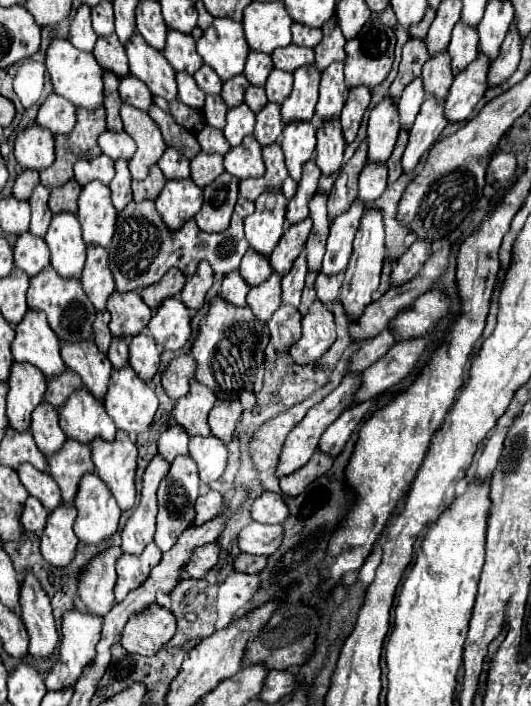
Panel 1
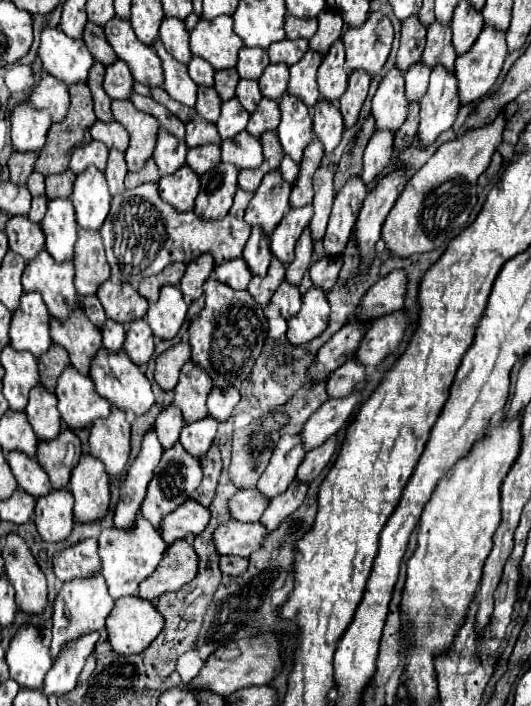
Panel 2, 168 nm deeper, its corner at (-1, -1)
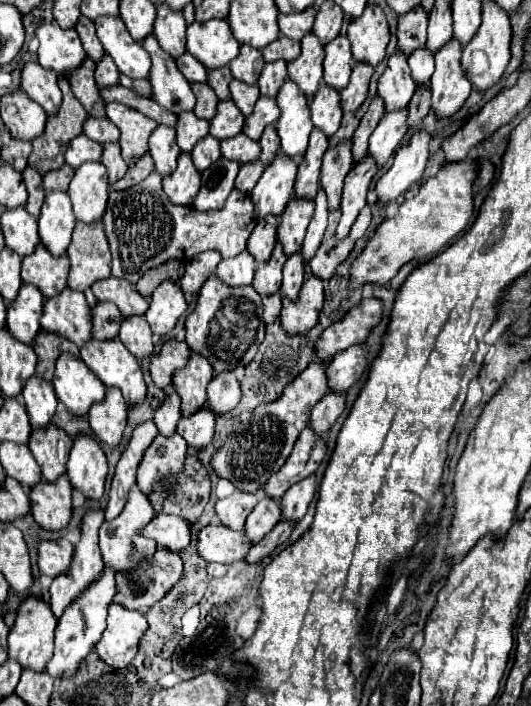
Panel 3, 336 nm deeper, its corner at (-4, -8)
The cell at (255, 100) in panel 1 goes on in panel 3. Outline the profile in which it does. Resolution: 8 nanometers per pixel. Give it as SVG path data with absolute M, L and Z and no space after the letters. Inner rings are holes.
M234 80L230 82L230 92L232 92L232 100L234 104L242 110L244 116L248 116L252 110L254 110L254 104L256 100L260 98L260 90L256 84L246 84L246 82L240 82L240 80Z

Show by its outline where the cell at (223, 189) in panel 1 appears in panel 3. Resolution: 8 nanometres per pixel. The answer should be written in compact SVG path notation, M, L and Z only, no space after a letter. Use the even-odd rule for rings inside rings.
M220 158L202 172L202 188L198 192L198 198L194 200L194 208L200 212L208 210L222 210L226 204L230 192L234 190L234 180L240 166L238 162L230 162L226 158Z

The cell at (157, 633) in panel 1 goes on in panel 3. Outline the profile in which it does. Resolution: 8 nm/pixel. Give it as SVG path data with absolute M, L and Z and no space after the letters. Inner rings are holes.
M112 602L108 610L108 626L102 634L96 654L114 668L128 666L138 654L140 640L148 632L148 620L140 612L130 612L122 604Z

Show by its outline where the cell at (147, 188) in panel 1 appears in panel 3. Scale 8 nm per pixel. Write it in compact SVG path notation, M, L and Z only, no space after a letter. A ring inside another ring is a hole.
M144 154L132 168L128 168L126 176L124 176L122 180L118 180L118 182L116 182L114 186L110 186L110 188L114 188L114 190L126 190L126 188L142 182L144 178L148 178L148 176L152 174L152 170L154 170L152 156L150 156L150 154Z

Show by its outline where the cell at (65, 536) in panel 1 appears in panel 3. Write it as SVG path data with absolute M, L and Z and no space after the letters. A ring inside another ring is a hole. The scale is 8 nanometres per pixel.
M64 476L58 482L40 482L30 490L32 516L48 532L60 532L72 518L72 486Z

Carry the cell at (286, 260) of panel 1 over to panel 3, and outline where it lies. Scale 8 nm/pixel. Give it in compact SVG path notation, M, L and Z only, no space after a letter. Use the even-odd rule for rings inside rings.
M292 198L290 206L286 206L286 214L282 214L278 226L278 242L284 246L286 256L292 256L302 248L312 214L314 202L298 202L298 198Z

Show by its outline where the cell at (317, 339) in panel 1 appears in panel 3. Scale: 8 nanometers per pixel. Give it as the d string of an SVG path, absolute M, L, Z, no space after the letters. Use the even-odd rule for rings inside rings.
M310 278L302 284L298 302L282 302L280 322L288 334L306 334L318 324L318 316L324 306L324 288L322 280Z

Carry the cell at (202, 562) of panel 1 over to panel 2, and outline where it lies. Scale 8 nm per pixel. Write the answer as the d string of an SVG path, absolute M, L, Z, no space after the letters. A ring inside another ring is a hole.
M177 539L167 547L167 555L163 555L163 563L159 563L155 573L141 583L139 597L153 601L167 591L181 589L197 575L197 563L195 549L187 541Z

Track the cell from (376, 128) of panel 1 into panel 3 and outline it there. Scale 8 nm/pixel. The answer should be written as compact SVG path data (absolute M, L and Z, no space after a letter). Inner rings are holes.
M396 52L388 60L388 68L380 76L378 82L378 96L384 100L386 112L400 112L408 108L408 102L412 100L416 92L416 84L410 78L410 68L406 62L406 54Z

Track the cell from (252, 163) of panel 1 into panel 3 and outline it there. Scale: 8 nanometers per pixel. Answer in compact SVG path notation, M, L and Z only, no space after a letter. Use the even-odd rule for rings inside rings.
M238 134L234 138L222 140L222 156L240 164L248 164L260 158L260 144L246 138L246 134Z

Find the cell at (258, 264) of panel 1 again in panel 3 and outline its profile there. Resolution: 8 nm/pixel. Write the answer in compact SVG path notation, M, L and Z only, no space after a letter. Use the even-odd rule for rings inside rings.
M266 218L266 222L258 222L248 238L248 252L254 256L258 264L266 264L276 246L276 228L278 218Z

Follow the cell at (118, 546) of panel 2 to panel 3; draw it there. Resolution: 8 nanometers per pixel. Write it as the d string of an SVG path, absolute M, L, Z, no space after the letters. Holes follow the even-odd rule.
M138 486L132 488L130 492L130 498L122 510L122 514L118 518L114 518L112 522L104 522L100 526L100 550L102 550L102 558L104 558L104 564L108 568L112 568L116 574L124 574L128 578L134 578L136 570L142 566L142 564L148 564L152 562L154 558L154 552L156 552L156 542L150 540L150 538L144 538L140 534L140 530L154 518L154 508L150 506L148 498L138 490Z

